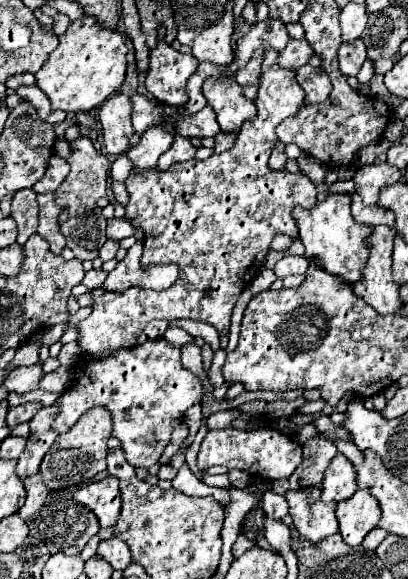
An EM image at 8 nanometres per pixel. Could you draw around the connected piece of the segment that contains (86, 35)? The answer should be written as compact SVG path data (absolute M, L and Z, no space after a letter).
M82 16L74 20L58 40L58 48L36 72L36 86L48 96L52 110L90 112L98 108L124 82L128 54L124 36L118 30L108 30L98 24L94 16Z

